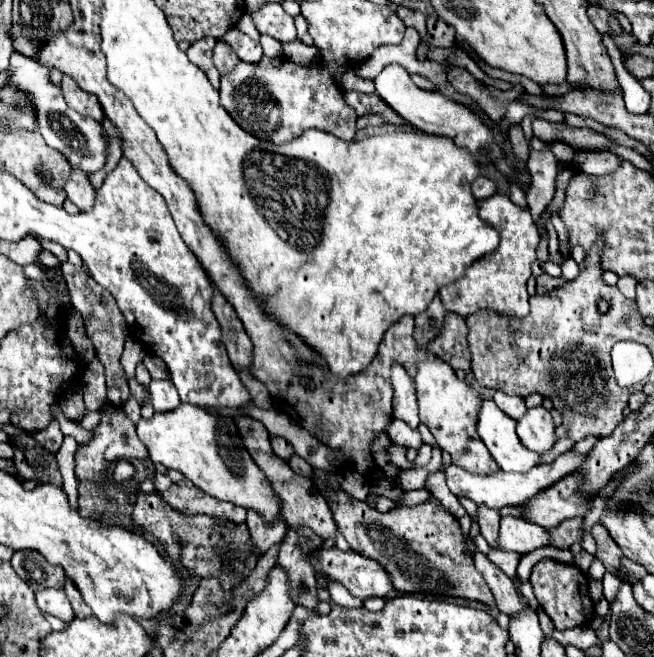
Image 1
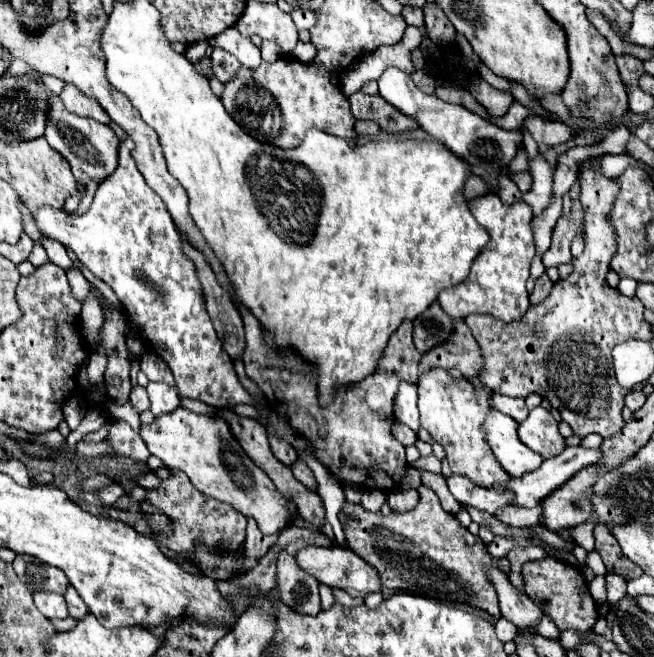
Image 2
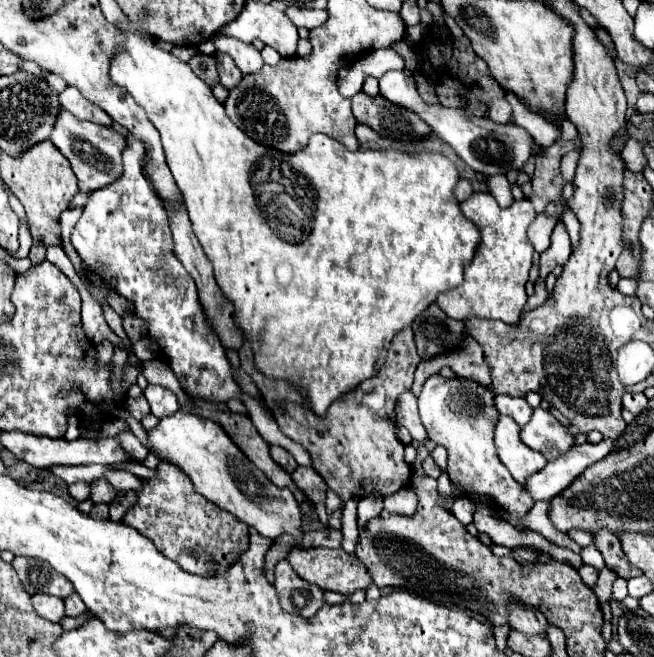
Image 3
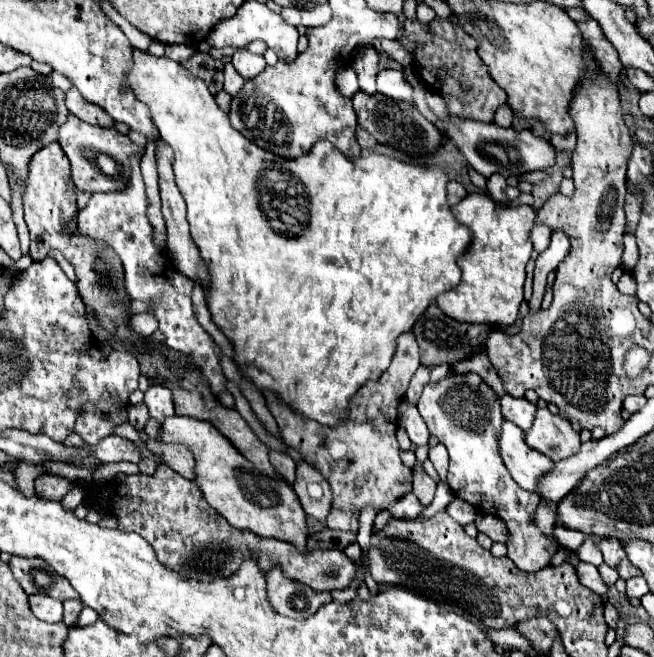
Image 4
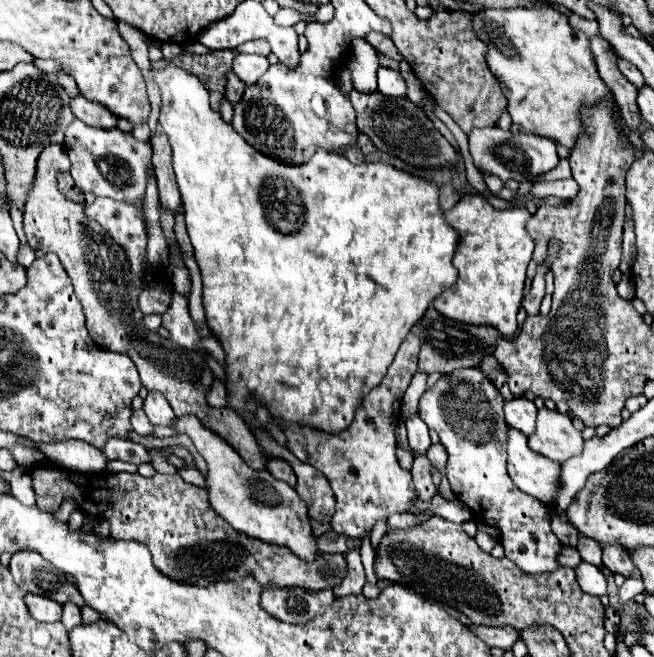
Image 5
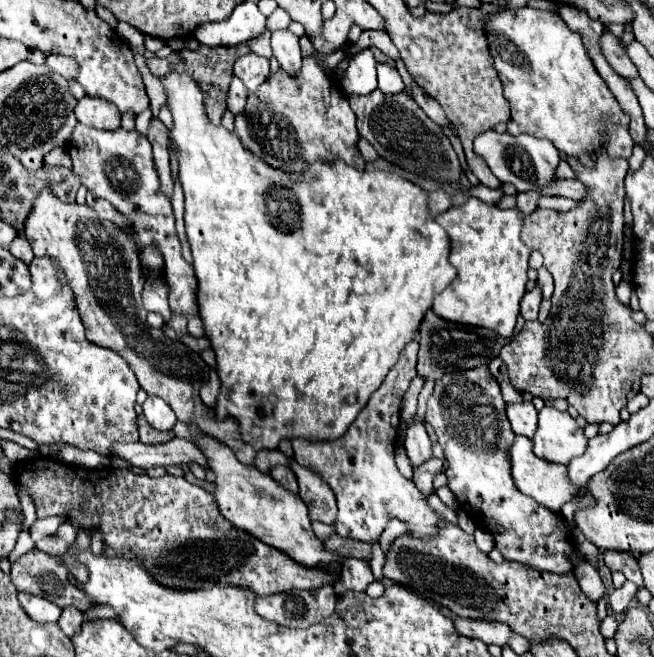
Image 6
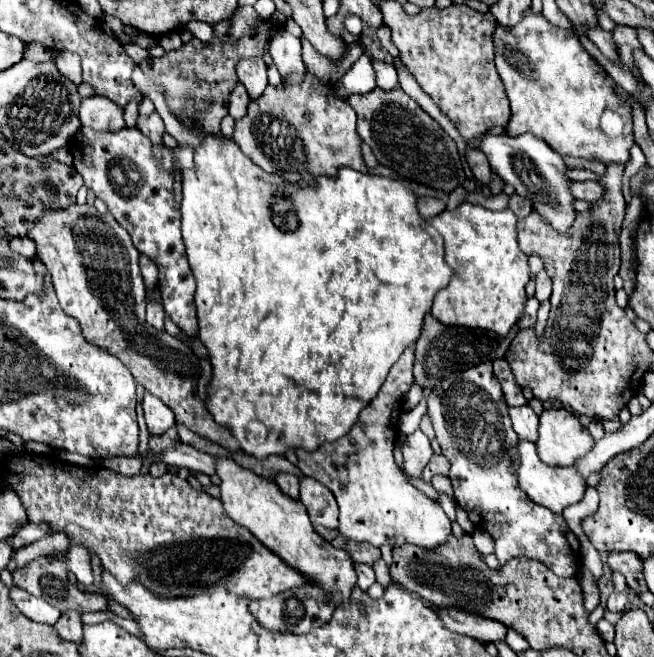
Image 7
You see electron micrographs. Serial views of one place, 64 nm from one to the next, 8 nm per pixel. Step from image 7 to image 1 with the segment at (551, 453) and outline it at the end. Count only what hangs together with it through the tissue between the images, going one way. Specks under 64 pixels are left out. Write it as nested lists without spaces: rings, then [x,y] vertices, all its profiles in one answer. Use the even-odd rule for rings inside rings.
[[[536,406],[524,414],[524,418],[518,422],[518,438],[522,444],[526,444],[530,450],[544,454],[556,444],[556,426],[550,416],[550,412],[542,406]]]

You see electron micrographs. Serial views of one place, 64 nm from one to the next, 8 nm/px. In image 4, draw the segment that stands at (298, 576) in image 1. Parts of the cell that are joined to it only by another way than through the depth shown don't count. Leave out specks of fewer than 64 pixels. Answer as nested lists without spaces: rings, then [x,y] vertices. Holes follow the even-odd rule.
[[[278,568],[266,574],[266,586],[268,586],[270,606],[280,616],[294,620],[306,620],[320,606],[332,602],[330,592],[314,592],[312,588],[304,588],[304,584],[288,580]]]

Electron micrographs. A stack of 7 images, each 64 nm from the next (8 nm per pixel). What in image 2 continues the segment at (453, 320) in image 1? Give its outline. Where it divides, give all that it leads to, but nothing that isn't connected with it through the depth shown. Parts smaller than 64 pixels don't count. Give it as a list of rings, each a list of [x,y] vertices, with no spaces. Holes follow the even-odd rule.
[[[458,320],[452,340],[422,356],[420,374],[428,372],[430,368],[444,368],[444,370],[458,368],[464,374],[464,378],[478,378],[482,366],[484,360],[482,360],[480,346],[470,334],[470,328],[462,320]]]

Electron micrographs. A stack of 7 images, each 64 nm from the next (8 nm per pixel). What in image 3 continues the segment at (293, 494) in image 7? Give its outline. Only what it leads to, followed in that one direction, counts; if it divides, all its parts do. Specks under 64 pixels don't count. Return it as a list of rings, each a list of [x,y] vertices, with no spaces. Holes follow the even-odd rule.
[[[270,446],[270,456],[272,456],[272,460],[276,460],[288,474],[292,474],[294,470],[296,470],[296,460],[284,450],[284,448],[280,448],[280,446]]]

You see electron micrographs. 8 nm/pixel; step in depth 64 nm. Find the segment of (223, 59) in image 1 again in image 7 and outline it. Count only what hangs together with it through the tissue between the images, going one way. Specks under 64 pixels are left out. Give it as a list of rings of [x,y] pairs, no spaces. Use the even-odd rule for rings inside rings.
[[[238,84],[238,88],[232,92],[232,96],[230,96],[230,116],[234,118],[234,120],[238,120],[238,118],[242,118],[242,116],[246,116],[246,108],[248,108],[248,104],[250,104],[250,98],[248,98],[248,94],[246,94],[246,88],[242,86],[242,84]]]

